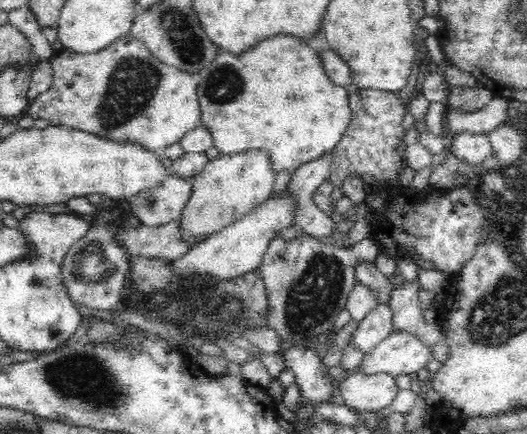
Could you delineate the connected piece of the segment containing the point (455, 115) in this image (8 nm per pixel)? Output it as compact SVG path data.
M492 97L481 110L462 110L447 103L443 116L443 123L448 130L445 133L452 137L465 131L486 134L507 121L507 104L507 99L503 97Z

